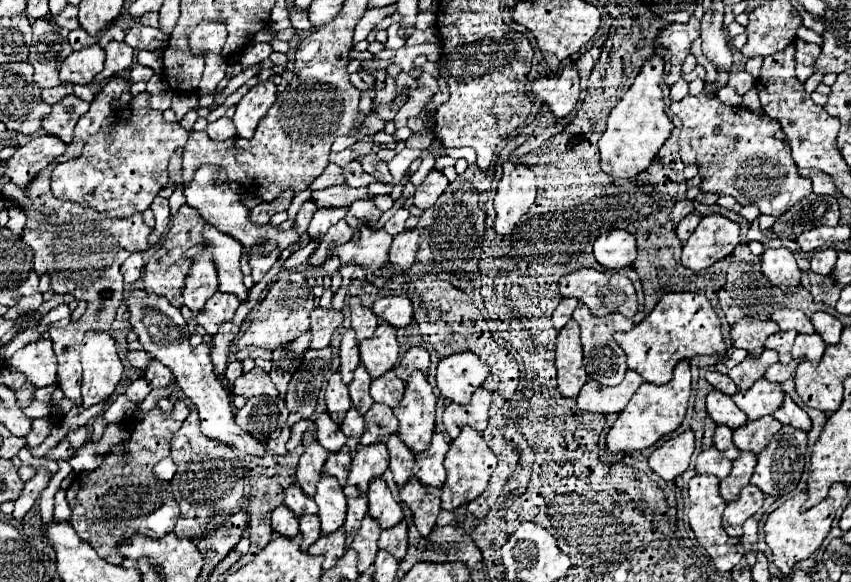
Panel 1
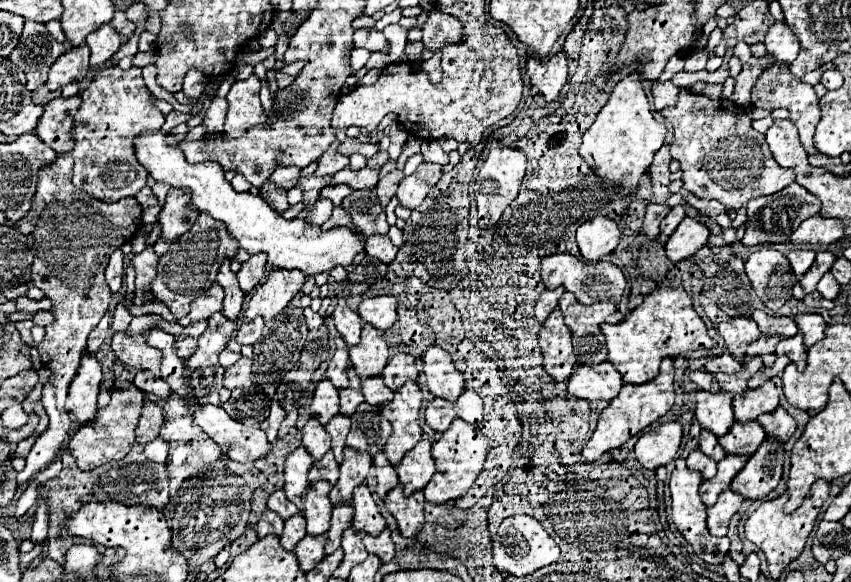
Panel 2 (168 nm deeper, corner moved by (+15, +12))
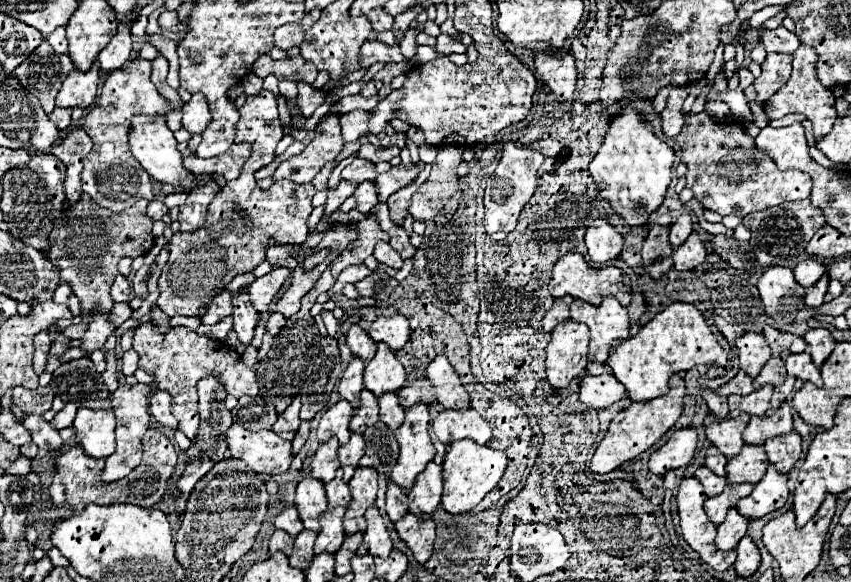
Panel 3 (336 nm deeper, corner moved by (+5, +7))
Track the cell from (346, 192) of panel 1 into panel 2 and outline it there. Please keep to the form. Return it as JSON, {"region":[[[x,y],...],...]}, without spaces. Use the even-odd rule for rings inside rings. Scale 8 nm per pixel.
{"region":[[[361,168],[357,172],[341,170],[331,176],[331,184],[347,184],[351,190],[363,190],[363,188],[375,188],[377,184],[377,170]]]}

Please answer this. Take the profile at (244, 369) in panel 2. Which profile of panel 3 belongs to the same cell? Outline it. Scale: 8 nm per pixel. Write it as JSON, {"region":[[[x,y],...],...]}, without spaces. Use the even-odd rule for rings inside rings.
{"region":[[[151,323],[137,327],[133,337],[133,349],[139,353],[139,367],[143,371],[155,377],[159,390],[164,390],[171,395],[171,413],[179,421],[179,429],[193,439],[200,424],[200,417],[197,412],[197,375],[215,375],[221,381],[228,394],[234,397],[251,395],[255,397],[259,393],[255,371],[245,367],[241,361],[241,355],[233,349],[227,348],[222,341],[213,340],[205,335],[197,335],[195,331],[187,327],[171,327],[167,335],[161,335],[155,331]],[[155,371],[155,373],[153,373]]]}

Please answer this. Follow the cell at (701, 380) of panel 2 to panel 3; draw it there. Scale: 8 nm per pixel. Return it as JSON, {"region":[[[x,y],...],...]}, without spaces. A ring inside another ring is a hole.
{"region":[[[705,389],[705,391],[703,391],[703,399],[705,399],[707,407],[709,407],[709,413],[713,413],[715,417],[721,417],[721,419],[725,419],[725,417],[729,415],[727,397],[717,397],[717,393],[715,393],[715,391],[709,391],[709,389]]]}

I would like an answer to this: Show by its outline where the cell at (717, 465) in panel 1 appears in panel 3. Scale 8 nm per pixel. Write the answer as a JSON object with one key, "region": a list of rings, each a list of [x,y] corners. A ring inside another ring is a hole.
{"region":[[[705,465],[697,469],[695,477],[701,481],[707,497],[715,497],[715,495],[723,493],[723,489],[725,489],[725,477],[715,477],[715,473],[711,473]]]}

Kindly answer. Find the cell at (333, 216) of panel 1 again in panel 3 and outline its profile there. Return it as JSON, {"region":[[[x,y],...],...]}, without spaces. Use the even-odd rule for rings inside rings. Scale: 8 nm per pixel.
{"region":[[[373,181],[361,183],[357,187],[357,191],[355,191],[355,199],[357,199],[357,211],[369,213],[379,203],[379,197],[377,197],[377,191],[375,191],[375,183]]]}

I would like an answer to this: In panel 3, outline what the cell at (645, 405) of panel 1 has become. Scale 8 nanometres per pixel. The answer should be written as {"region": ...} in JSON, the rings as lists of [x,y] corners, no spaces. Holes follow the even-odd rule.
{"region":[[[679,375],[671,377],[669,381],[669,393],[655,399],[655,401],[647,401],[643,405],[639,403],[631,403],[627,409],[623,409],[609,425],[607,435],[603,437],[603,441],[599,443],[593,461],[589,465],[591,473],[611,473],[613,469],[621,467],[625,461],[635,459],[637,455],[641,455],[643,451],[647,451],[651,445],[655,445],[679,419],[681,411],[683,411],[683,397],[685,397],[685,383]]]}

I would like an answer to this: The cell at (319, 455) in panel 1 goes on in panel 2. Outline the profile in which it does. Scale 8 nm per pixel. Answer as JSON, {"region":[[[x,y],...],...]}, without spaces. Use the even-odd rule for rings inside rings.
{"region":[[[299,446],[285,458],[285,492],[291,502],[295,502],[299,508],[303,506],[303,494],[309,488],[307,472],[313,464],[313,458],[309,452]]]}

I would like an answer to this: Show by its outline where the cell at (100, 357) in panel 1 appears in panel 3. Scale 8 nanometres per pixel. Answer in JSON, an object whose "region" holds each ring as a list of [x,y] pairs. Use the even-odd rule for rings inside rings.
{"region":[[[79,409],[75,417],[75,437],[77,443],[83,447],[87,457],[105,459],[115,451],[115,415],[93,411],[93,409]]]}

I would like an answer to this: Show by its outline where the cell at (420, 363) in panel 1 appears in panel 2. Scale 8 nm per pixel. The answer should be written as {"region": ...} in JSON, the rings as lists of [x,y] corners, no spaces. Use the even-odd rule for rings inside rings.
{"region":[[[397,352],[389,364],[383,368],[383,382],[391,388],[397,390],[405,380],[415,380],[419,376],[419,370],[415,366],[415,358],[407,352]]]}

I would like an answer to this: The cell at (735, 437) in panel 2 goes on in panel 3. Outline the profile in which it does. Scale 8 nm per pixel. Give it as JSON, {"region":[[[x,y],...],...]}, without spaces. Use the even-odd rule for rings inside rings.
{"region":[[[745,445],[739,457],[733,457],[727,463],[727,483],[741,485],[741,483],[759,483],[767,471],[767,455],[763,445]]]}

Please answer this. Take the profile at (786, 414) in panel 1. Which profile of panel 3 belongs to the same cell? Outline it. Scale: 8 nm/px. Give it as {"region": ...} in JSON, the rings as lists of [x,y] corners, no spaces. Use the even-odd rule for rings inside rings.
{"region":[[[793,431],[785,437],[775,437],[775,441],[767,441],[765,445],[767,461],[775,465],[775,469],[787,475],[801,457],[801,437]]]}

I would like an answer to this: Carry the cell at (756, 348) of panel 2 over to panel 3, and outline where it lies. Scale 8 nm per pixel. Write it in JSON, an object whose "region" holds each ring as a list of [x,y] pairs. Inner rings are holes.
{"region":[[[781,353],[779,357],[771,357],[771,359],[767,361],[767,365],[761,369],[759,377],[753,381],[753,387],[755,387],[755,389],[761,389],[761,387],[765,387],[765,385],[781,387],[783,381],[785,381],[785,377],[787,377],[787,373],[785,373],[785,359],[787,359],[787,357],[789,357],[787,353]]]}

